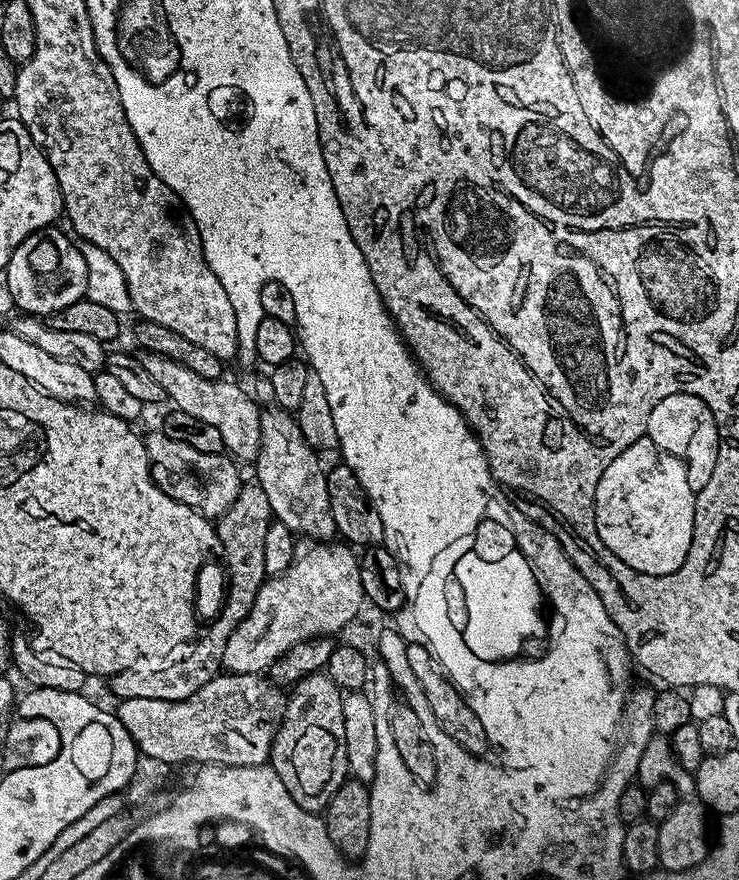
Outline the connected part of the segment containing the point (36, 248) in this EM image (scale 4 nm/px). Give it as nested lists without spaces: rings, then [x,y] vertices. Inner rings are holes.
[[[49,226],[38,230],[12,249],[6,271],[10,294],[14,294],[14,302],[21,313],[46,318],[51,312],[62,310],[62,306],[70,306],[70,302],[85,299],[86,258],[82,258],[80,244],[72,244],[73,237],[58,229]]]

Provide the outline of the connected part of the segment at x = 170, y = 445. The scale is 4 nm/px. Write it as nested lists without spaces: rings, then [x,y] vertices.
[[[156,430],[143,437],[148,463],[152,465],[152,481],[167,496],[178,503],[190,506],[196,512],[209,518],[218,518],[238,498],[242,487],[237,461],[228,454],[202,454],[186,442],[174,442],[162,430]]]

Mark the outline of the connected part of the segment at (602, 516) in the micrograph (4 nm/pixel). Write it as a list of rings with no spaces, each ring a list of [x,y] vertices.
[[[647,434],[640,439],[633,438],[624,448],[608,458],[608,464],[600,470],[593,485],[591,506],[595,507],[596,532],[606,548],[626,563],[629,571],[656,577],[676,573],[693,542],[696,495],[688,483],[687,468],[678,457],[660,449]]]

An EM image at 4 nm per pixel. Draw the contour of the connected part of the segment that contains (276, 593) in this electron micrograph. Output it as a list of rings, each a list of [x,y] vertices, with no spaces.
[[[308,542],[297,551],[296,559],[284,571],[282,576],[265,579],[258,590],[258,598],[254,598],[254,606],[240,625],[230,634],[230,642],[226,646],[224,668],[228,672],[267,673],[267,668],[287,657],[292,649],[309,640],[328,638],[331,632],[340,634],[355,614],[361,603],[365,601],[360,577],[360,561],[357,553],[344,542]]]

